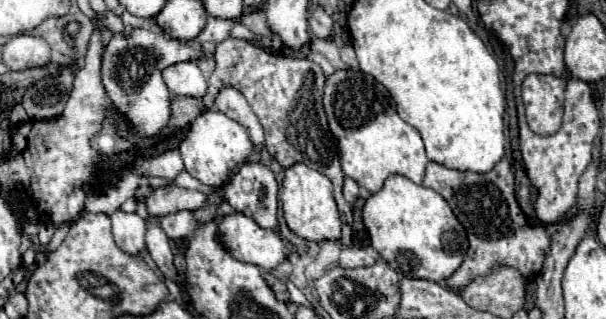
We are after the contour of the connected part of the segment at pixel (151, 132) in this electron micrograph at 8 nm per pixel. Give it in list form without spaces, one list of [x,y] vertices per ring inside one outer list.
[[[136,28],[128,38],[116,34],[110,40],[102,58],[102,84],[116,110],[130,120],[140,136],[156,136],[170,118],[170,90],[162,80],[162,68],[198,56],[200,52],[190,46],[180,46],[158,32]]]

